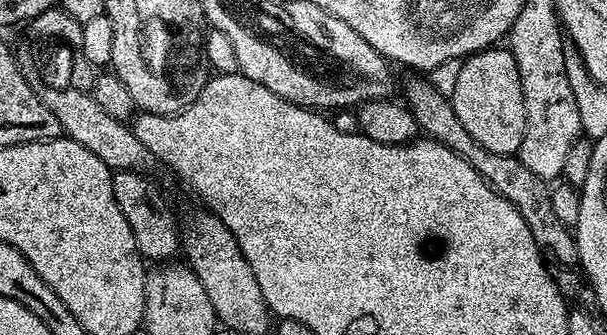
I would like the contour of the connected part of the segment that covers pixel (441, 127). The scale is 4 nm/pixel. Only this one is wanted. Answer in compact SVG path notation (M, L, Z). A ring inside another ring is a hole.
M410 77L414 78L410 78L406 82L404 104L412 112L412 116L416 116L419 131L425 137L452 148L452 152L456 152L464 160L468 160L468 164L472 164L472 168L476 168L476 172L480 172L480 176L495 192L504 196L504 200L508 200L514 205L516 212L520 212L520 216L524 216L538 249L542 251L543 259L549 260L551 263L554 261L558 266L577 267L579 265L578 239L568 227L560 224L560 219L554 215L552 196L550 195L551 187L548 182L540 176L536 176L535 172L525 166L518 156L488 152L488 148L476 144L476 140L472 140L472 136L468 136L464 124L460 124L460 116L454 114L454 105L450 103L449 97L436 92L436 88L429 80L422 79L421 82L418 79L421 77Z

